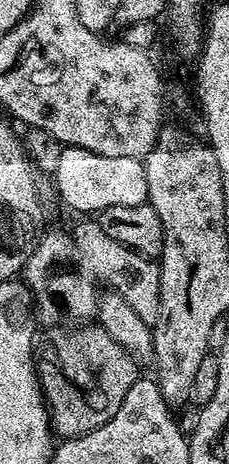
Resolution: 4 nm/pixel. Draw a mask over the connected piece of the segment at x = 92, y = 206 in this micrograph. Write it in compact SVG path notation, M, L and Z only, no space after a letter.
M62 147L62 158L54 174L60 196L80 214L98 214L110 206L138 206L148 203L146 170L143 159L106 158L81 148Z

